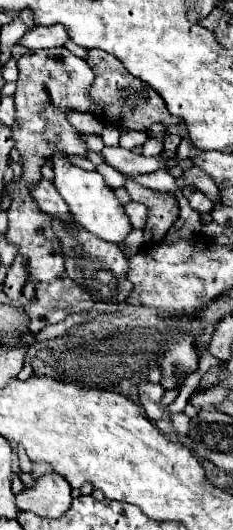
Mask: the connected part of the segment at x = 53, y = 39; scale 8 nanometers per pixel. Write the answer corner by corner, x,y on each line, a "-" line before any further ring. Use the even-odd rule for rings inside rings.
61,24
51,26
35,26
33,30
29,30
29,34
25,34
25,38
21,38
19,44
27,46
29,50
41,50
41,48
59,48
69,40
67,28

